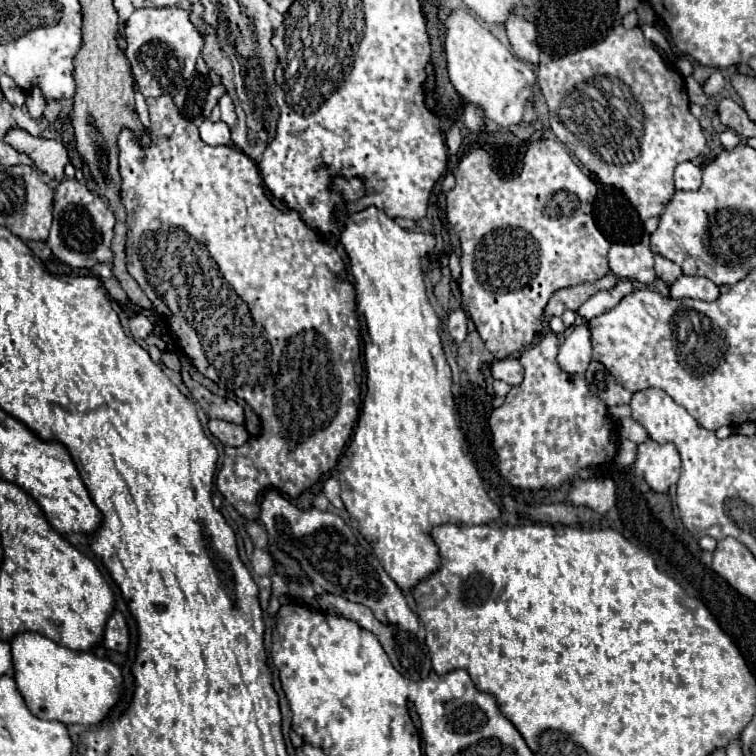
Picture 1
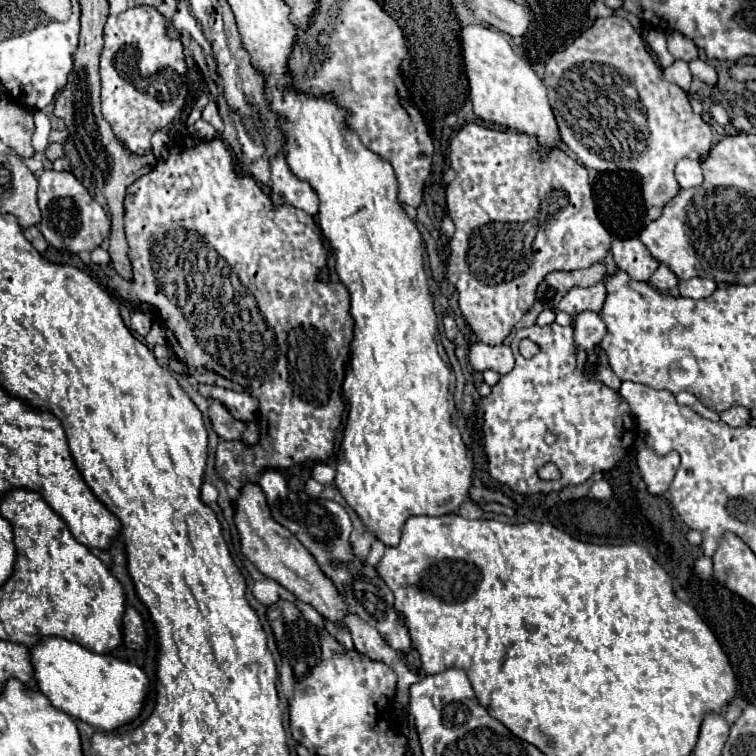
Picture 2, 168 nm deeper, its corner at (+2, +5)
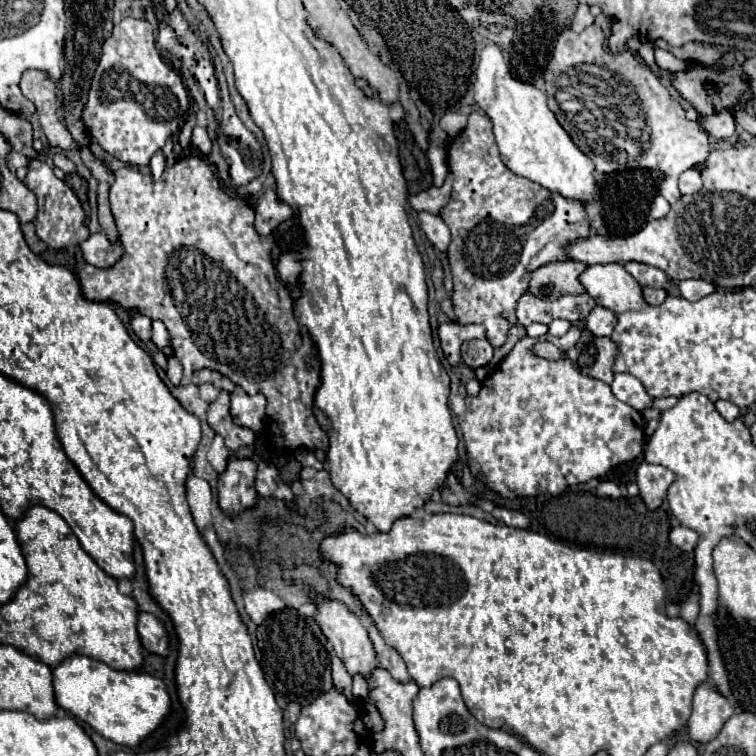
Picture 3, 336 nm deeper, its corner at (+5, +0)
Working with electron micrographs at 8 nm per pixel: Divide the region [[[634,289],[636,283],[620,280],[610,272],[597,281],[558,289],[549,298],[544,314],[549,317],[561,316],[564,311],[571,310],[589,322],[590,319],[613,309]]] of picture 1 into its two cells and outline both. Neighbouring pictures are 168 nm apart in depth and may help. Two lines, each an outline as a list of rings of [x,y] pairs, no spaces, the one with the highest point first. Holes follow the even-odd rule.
[[[613,272],[597,279],[597,281],[579,283],[573,287],[563,287],[553,293],[549,298],[548,305],[544,309],[544,314],[551,316],[561,316],[564,311],[577,311],[578,305],[585,302],[586,298],[597,293],[598,290],[608,290],[616,285],[618,277]]]
[[[618,280],[616,285],[608,290],[598,290],[597,293],[586,298],[578,305],[575,313],[589,322],[590,319],[610,311],[625,297],[636,289],[636,283],[628,280]]]

